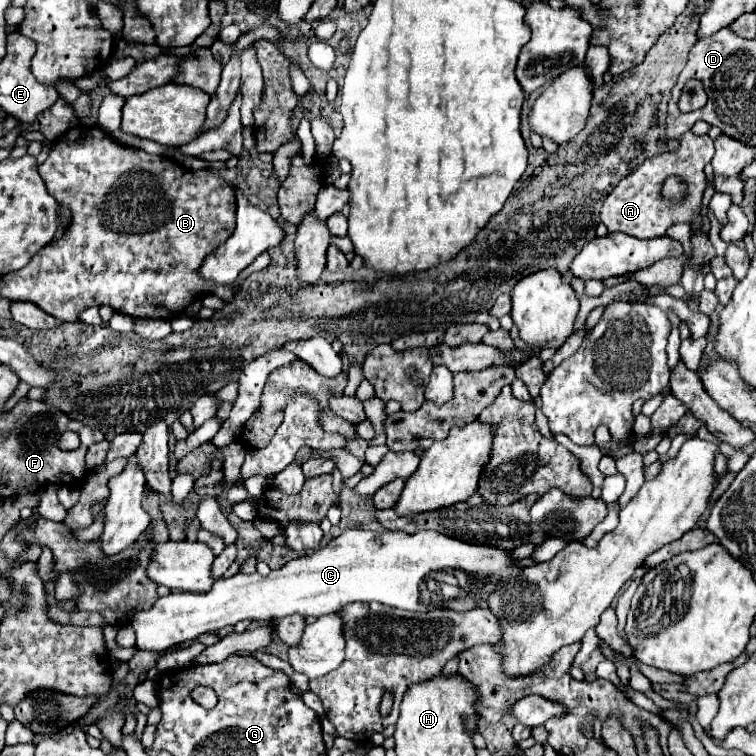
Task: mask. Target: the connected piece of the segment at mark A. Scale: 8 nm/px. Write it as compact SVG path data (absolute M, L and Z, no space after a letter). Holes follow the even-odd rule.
M686 132L680 138L680 148L676 152L664 152L648 158L640 164L632 174L624 176L620 184L612 190L612 194L604 200L600 218L610 232L624 232L638 238L656 238L664 236L666 228L678 222L690 222L692 212L696 212L702 204L702 194L706 190L706 174L704 166L714 156L714 142L710 136L696 136L694 132ZM666 176L682 176L686 182L686 198L682 202L666 202L660 196L662 182Z

